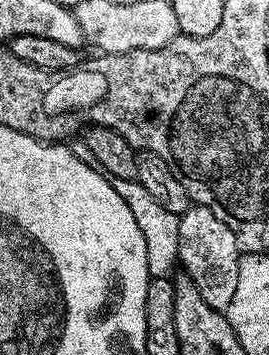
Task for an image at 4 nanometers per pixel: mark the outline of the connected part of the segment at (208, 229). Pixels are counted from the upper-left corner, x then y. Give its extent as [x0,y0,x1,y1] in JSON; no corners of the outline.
[177,205,243,313]

